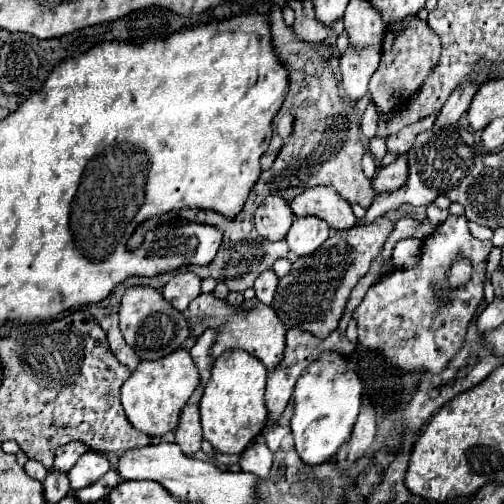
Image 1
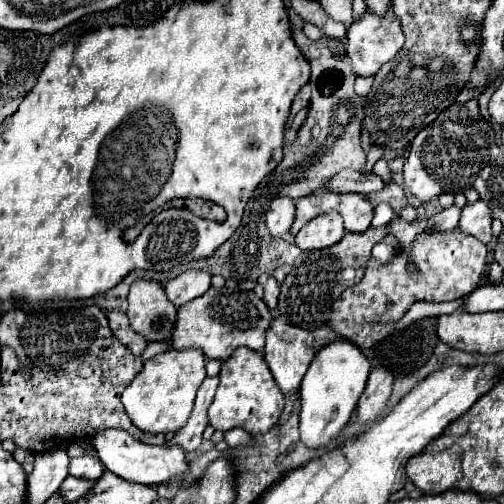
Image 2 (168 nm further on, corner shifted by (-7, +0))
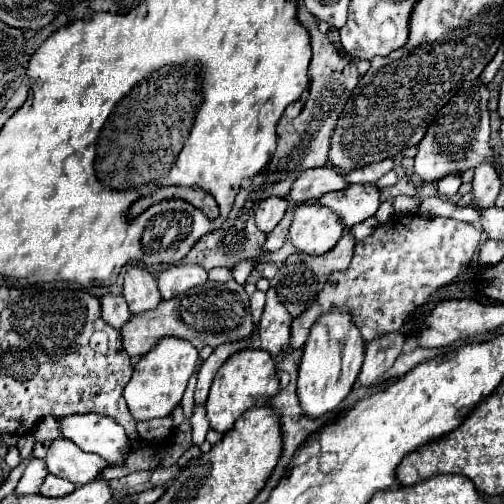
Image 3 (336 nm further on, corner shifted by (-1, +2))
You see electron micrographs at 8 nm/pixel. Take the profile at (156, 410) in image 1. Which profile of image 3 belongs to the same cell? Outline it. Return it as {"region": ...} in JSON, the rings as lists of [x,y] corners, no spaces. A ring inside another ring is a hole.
{"region":[[[163,338],[155,348],[151,348],[133,368],[133,376],[123,390],[125,402],[129,412],[135,420],[151,420],[151,418],[165,418],[173,412],[173,408],[181,402],[183,392],[187,388],[189,378],[197,368],[199,352],[189,340],[181,338]]]}

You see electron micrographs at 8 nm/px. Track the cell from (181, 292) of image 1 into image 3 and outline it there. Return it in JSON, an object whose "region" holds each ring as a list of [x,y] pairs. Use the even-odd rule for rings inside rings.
{"region":[[[179,264],[179,266],[169,266],[157,276],[159,292],[165,300],[187,292],[189,288],[195,288],[199,284],[207,282],[207,270],[201,268],[199,264]]]}

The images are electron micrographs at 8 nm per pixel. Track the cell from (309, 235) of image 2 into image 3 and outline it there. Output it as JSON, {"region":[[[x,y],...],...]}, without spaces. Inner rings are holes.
{"region":[[[299,204],[289,228],[291,244],[305,254],[325,254],[343,234],[341,218],[321,204]]]}

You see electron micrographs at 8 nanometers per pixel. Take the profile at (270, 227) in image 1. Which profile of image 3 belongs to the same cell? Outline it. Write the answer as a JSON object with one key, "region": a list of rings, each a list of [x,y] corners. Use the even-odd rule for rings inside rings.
{"region":[[[269,196],[267,200],[261,202],[257,214],[255,214],[255,224],[261,232],[269,234],[285,216],[289,202],[285,198],[277,198],[277,196]]]}

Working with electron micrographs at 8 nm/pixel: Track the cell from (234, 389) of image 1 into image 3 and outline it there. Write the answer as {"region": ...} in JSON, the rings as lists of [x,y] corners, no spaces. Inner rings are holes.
{"region":[[[245,348],[241,352],[235,352],[215,374],[209,398],[205,402],[207,408],[207,420],[213,430],[227,432],[233,428],[235,420],[253,406],[265,406],[273,400],[273,396],[279,392],[279,380],[275,374],[275,360],[265,350],[257,348]]]}

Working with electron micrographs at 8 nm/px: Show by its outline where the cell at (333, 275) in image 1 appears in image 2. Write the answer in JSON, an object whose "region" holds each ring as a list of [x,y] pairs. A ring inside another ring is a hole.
{"region":[[[367,228],[365,232],[353,234],[347,232],[343,236],[343,242],[337,242],[335,246],[331,246],[331,250],[311,250],[311,252],[301,252],[287,278],[281,284],[281,294],[279,294],[279,316],[287,318],[289,322],[293,322],[299,328],[305,330],[315,330],[321,328],[325,324],[325,318],[331,310],[331,304],[335,302],[335,298],[339,298],[339,294],[349,288],[355,286],[361,278],[363,278],[363,270],[365,264],[371,256],[371,248],[381,242],[387,236],[387,228]]]}

